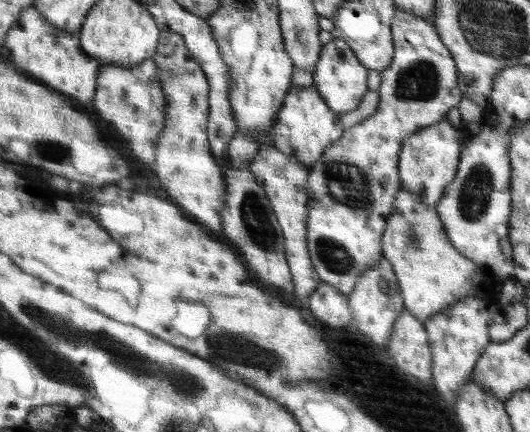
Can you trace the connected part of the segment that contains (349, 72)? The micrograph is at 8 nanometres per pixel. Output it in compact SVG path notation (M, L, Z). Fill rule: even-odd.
M333 38L323 46L322 58L319 58L318 68L314 70L313 88L326 100L331 110L351 112L361 104L361 98L367 94L367 66L359 61L354 49L341 38Z

